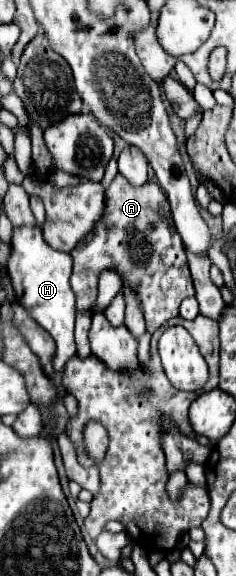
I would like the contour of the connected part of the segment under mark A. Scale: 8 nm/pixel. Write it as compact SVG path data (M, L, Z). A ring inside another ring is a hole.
M122 174L108 186L108 208L104 210L100 224L76 244L70 252L74 260L72 270L72 290L76 292L76 310L82 314L104 312L96 306L98 298L98 276L102 270L114 268L122 274L122 284L134 288L140 298L146 332L154 334L164 322L178 316L180 302L194 296L194 286L188 270L188 258L184 246L176 246L172 240L172 214L166 196L154 182L144 184L144 188L132 188ZM84 264L88 264L88 276L84 276ZM134 270L134 272L128 272ZM88 288L90 292L84 292Z

